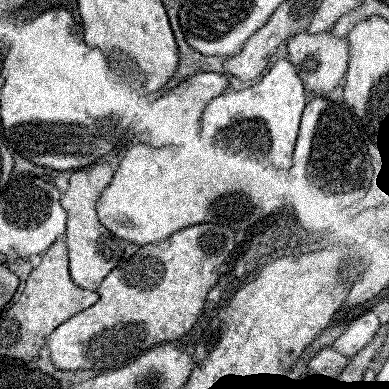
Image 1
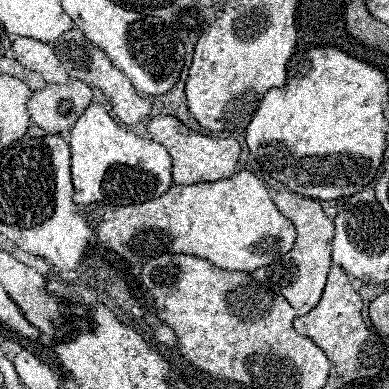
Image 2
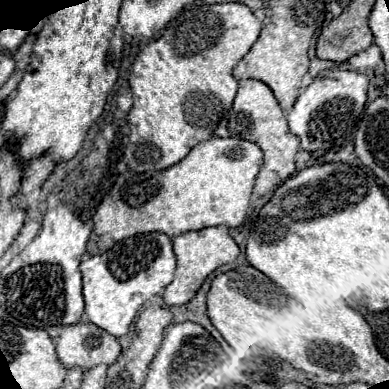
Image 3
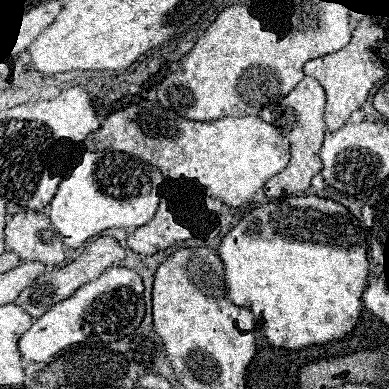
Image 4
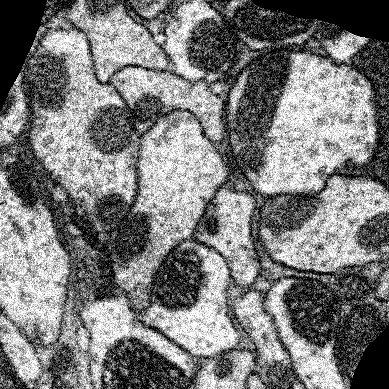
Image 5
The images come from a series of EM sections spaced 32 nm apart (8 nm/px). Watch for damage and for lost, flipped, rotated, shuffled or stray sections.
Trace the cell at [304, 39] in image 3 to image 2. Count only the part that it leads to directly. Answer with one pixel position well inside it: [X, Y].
[334, 324]

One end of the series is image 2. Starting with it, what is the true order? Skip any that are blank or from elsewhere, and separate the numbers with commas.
2, 3, 1, 5, 4

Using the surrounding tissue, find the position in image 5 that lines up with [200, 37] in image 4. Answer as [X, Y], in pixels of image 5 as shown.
[54, 178]

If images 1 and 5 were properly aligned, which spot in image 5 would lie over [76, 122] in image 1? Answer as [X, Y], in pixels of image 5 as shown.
[269, 124]

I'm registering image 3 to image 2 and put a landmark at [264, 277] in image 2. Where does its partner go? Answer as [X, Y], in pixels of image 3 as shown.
[223, 127]

